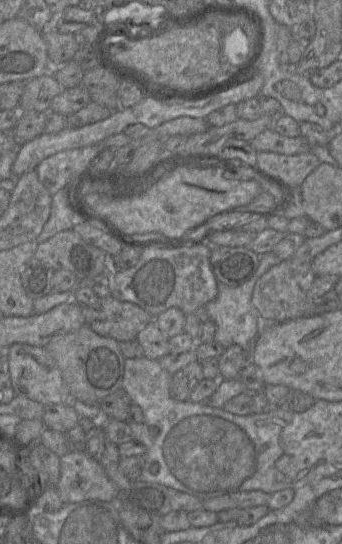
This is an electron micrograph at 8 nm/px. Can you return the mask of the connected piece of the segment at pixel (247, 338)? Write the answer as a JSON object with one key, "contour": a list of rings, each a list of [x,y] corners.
{"contour":[[[272,251],[260,255],[258,268],[248,281],[236,287],[217,282],[218,294],[216,298],[204,306],[209,320],[216,325],[213,340],[221,343],[226,348],[234,344],[239,345],[247,354],[247,362],[252,362],[253,345],[262,328],[262,319],[252,303],[254,286],[263,274],[281,261]]]}

